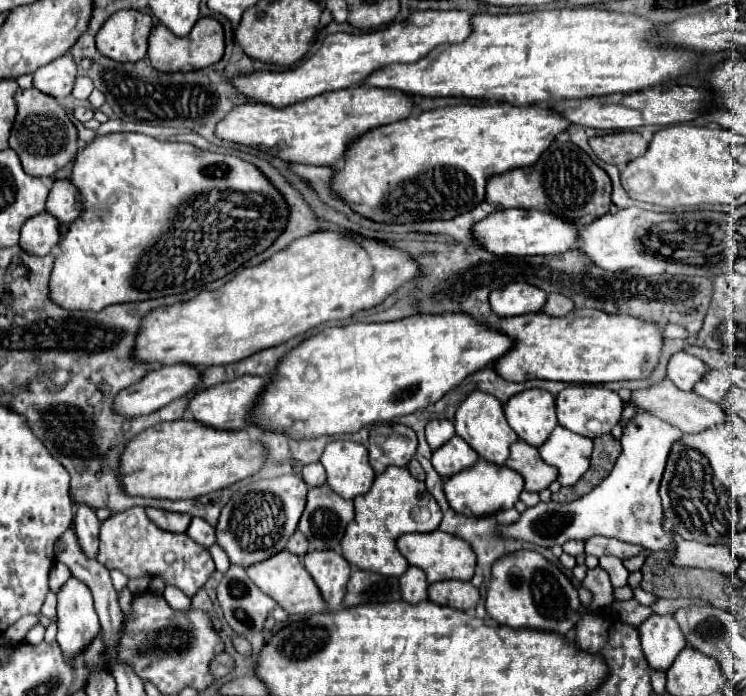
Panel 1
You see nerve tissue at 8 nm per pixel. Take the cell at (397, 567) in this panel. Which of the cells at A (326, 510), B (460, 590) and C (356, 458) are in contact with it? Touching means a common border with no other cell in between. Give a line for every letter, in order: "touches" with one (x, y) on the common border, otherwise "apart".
A: touches (347, 525)
B: apart
C: touches (369, 488)

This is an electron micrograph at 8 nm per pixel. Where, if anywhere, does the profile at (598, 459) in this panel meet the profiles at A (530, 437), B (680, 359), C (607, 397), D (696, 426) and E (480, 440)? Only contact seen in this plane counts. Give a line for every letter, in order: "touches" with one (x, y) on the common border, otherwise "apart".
A: apart
B: apart
C: touches (601, 435)
D: apart
E: apart

